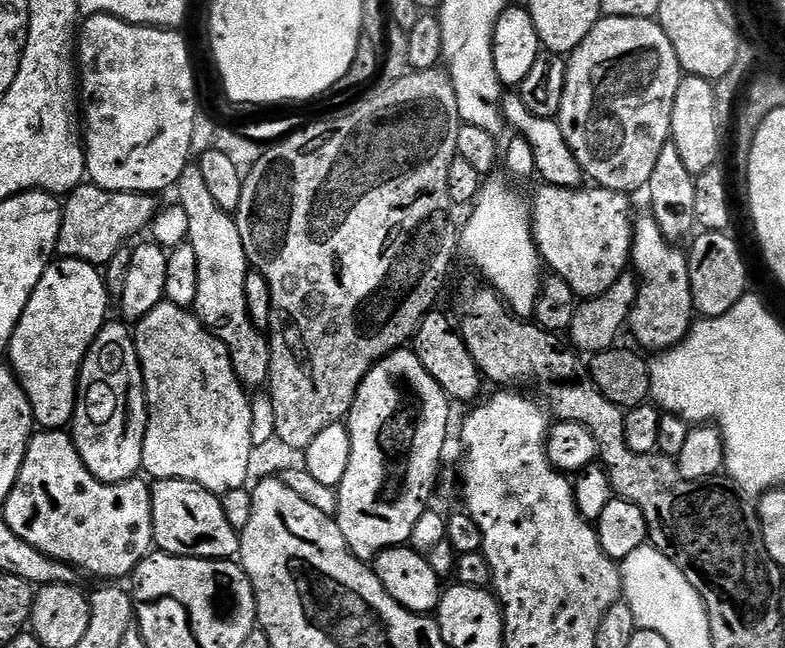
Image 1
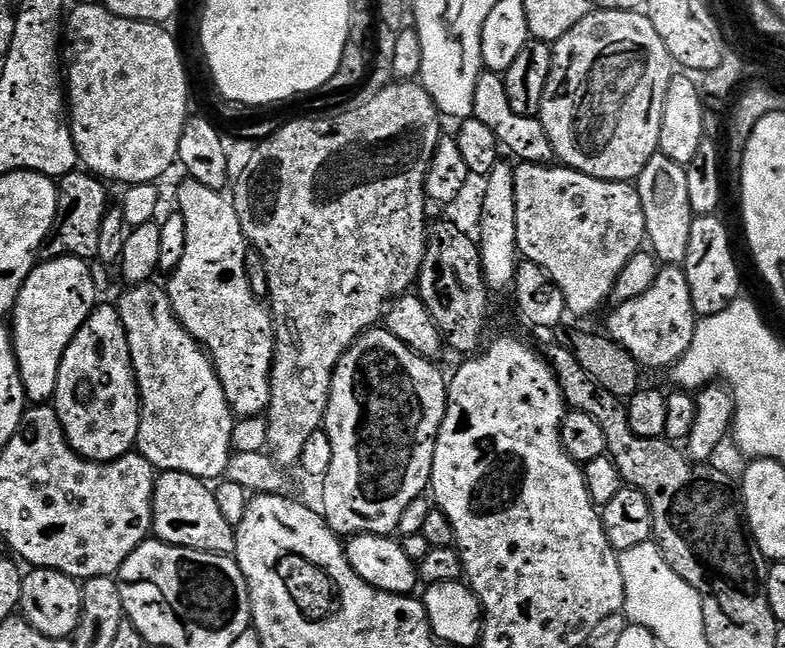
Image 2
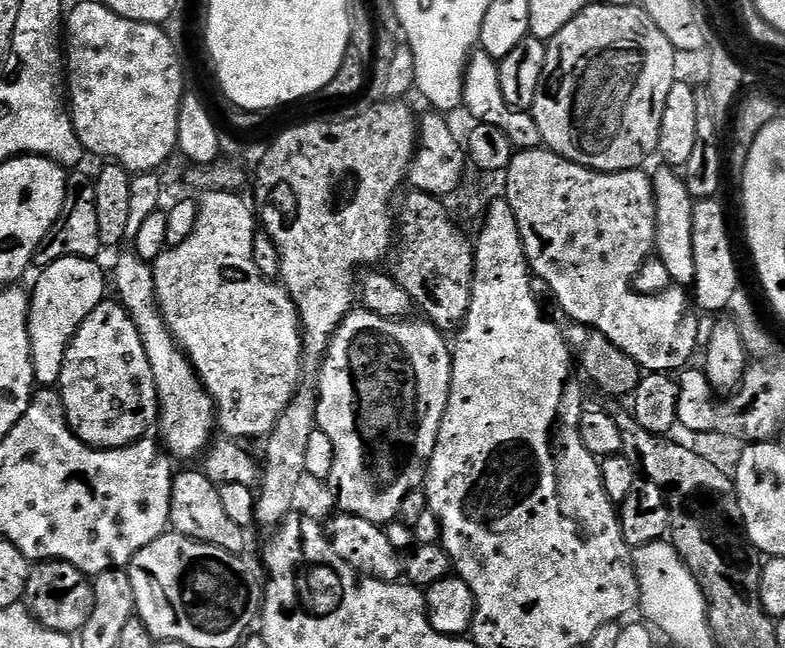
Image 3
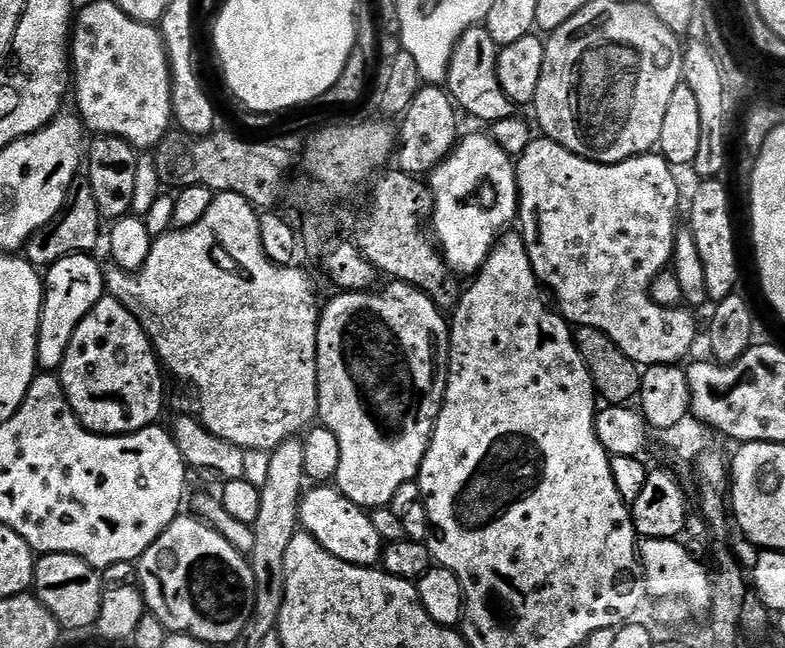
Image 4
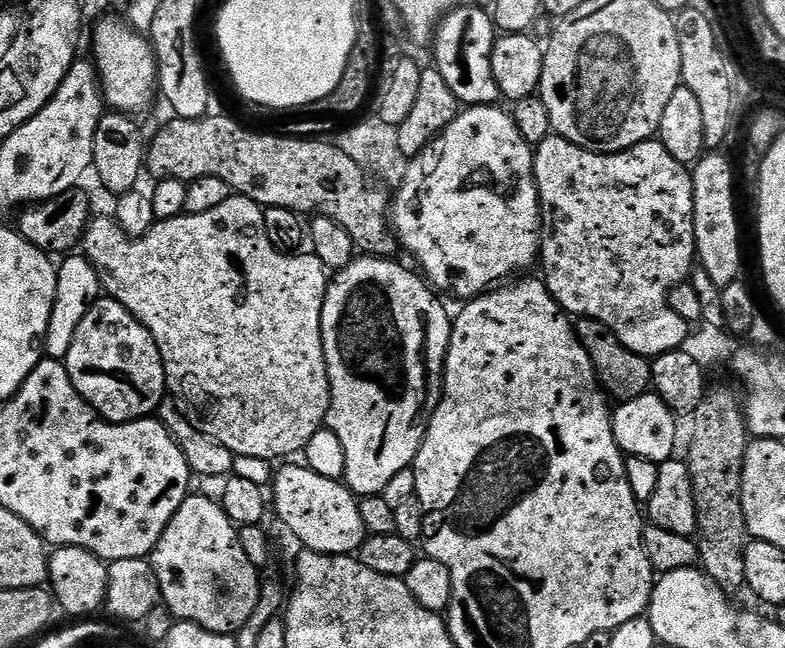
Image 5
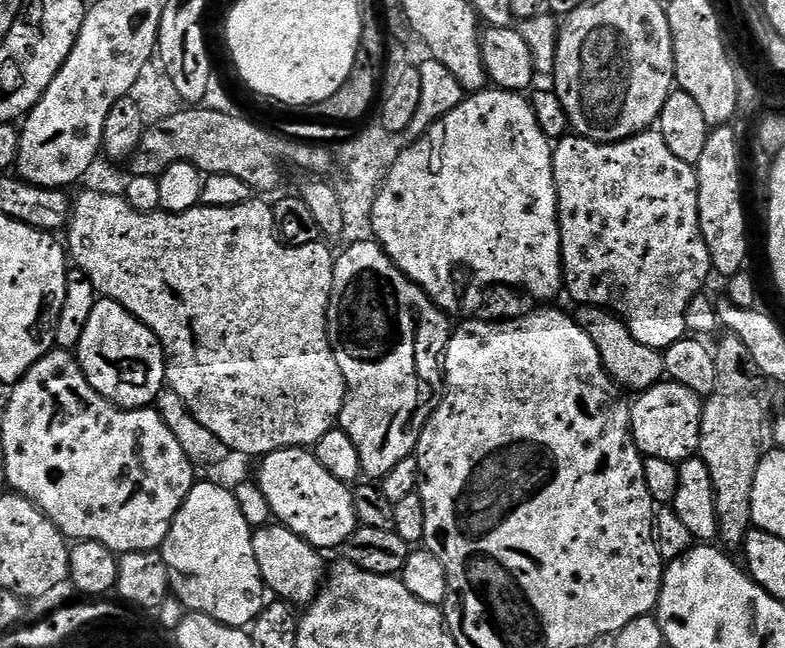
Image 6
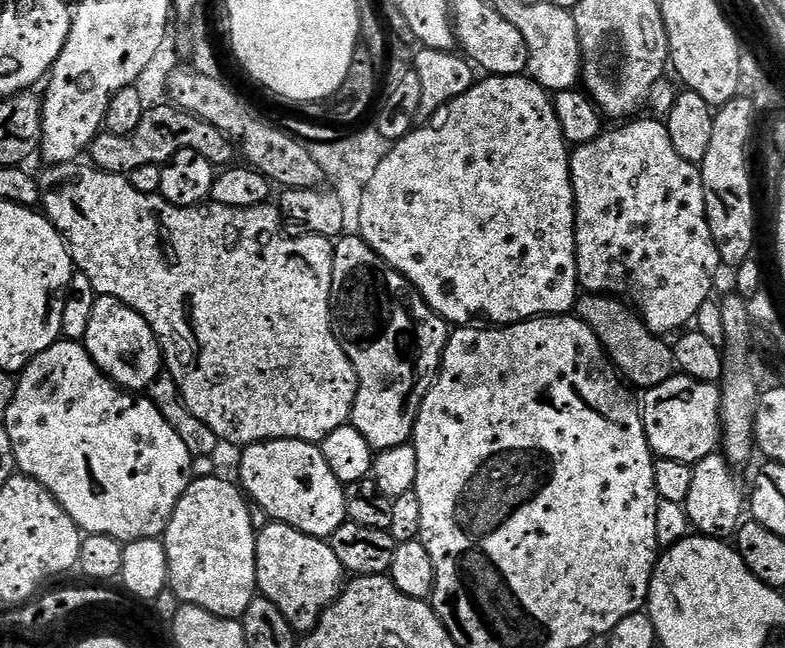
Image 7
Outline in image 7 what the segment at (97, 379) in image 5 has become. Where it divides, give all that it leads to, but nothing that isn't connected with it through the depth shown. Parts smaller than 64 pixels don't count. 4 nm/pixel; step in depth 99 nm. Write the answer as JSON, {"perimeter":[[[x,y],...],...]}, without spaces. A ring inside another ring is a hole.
{"perimeter":[[[96,297],[94,314],[90,314],[90,326],[86,326],[82,343],[96,365],[119,388],[133,394],[143,393],[162,374],[162,353],[156,335],[150,330],[142,314],[138,314],[118,298]]]}

